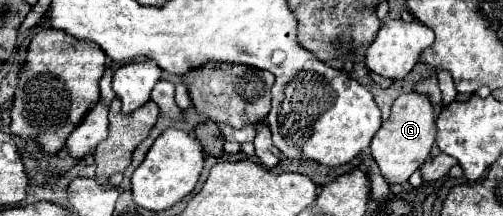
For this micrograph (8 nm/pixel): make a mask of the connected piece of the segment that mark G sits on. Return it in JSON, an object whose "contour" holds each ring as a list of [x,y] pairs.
{"contour":[[[411,91],[399,95],[391,105],[389,119],[381,125],[381,129],[375,133],[371,141],[371,155],[375,157],[381,175],[391,185],[403,183],[411,177],[413,171],[417,171],[425,163],[425,159],[429,159],[435,139],[437,139],[437,127],[435,127],[435,111],[431,99],[423,93]]]}

